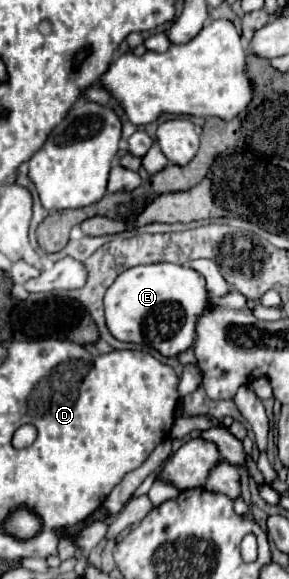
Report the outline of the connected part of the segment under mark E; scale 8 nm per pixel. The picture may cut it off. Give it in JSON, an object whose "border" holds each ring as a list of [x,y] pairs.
{"border":[[[159,262],[133,266],[117,276],[105,294],[105,322],[117,340],[149,344],[163,356],[179,356],[197,340],[197,320],[205,314],[211,294],[205,278],[181,264]]]}

